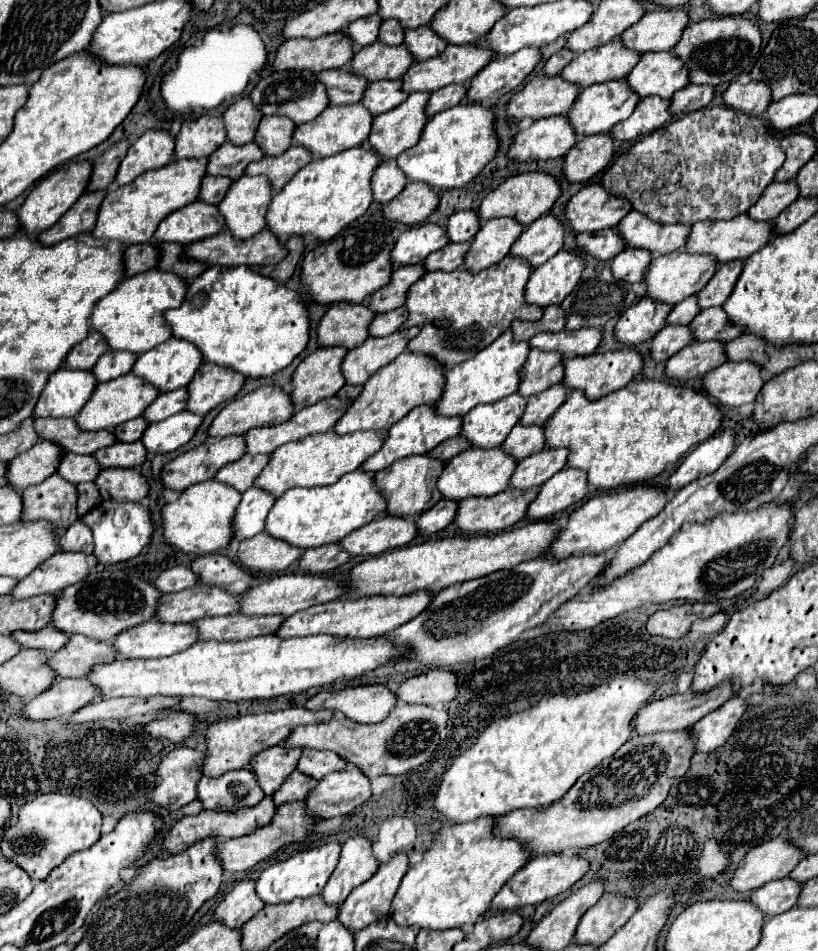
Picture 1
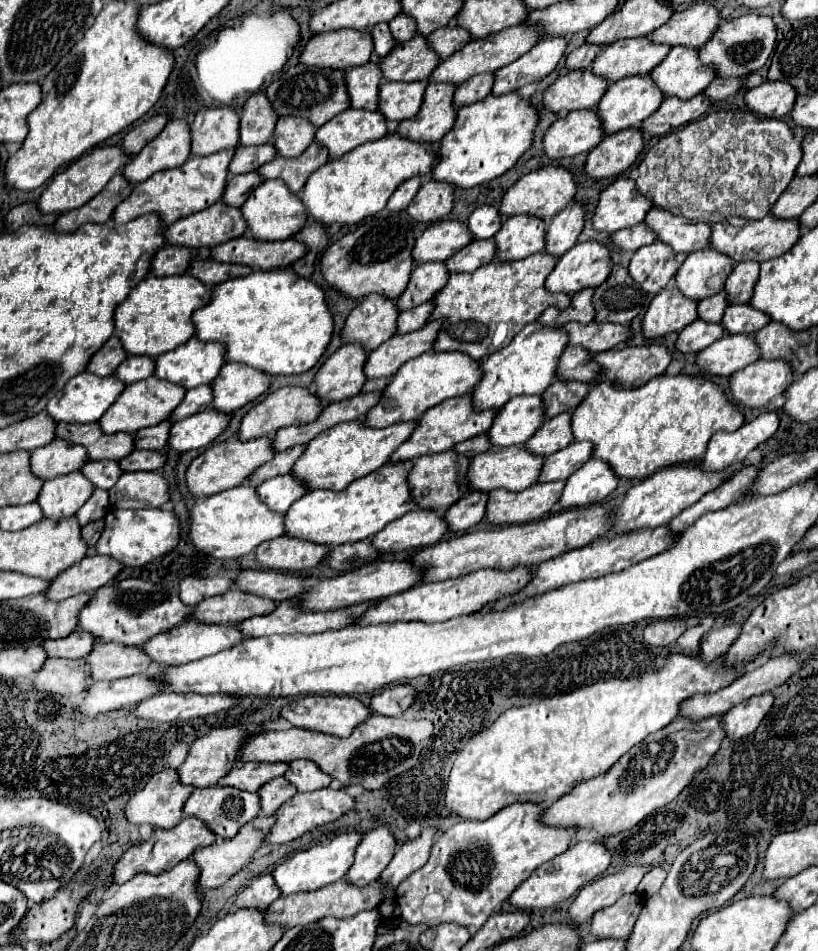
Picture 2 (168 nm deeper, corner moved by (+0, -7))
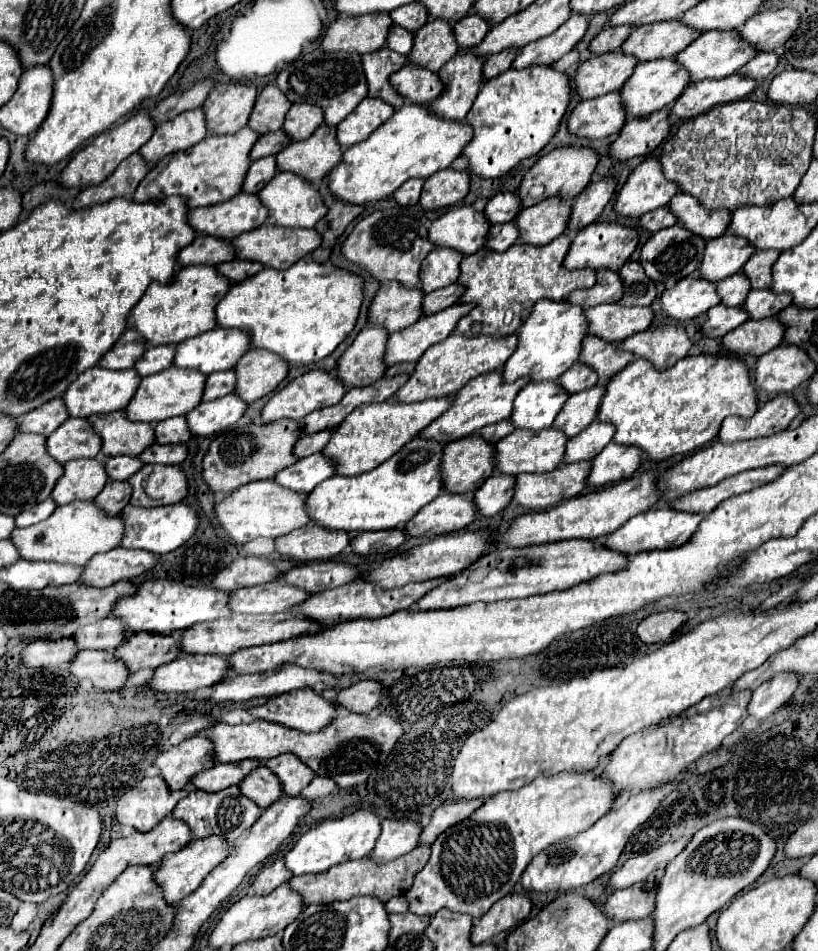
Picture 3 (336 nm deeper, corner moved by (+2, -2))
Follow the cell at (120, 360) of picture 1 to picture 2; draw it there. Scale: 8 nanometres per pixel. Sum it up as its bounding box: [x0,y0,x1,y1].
[116,356,156,384]

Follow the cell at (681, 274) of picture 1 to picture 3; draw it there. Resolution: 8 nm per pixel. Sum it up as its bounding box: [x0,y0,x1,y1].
[698,233,754,283]

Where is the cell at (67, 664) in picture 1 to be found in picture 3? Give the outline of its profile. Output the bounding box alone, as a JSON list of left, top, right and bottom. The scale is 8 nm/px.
[114,633,180,673]

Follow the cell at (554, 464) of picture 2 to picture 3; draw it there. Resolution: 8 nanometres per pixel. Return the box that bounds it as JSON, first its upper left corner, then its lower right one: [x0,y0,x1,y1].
[562,421,614,463]

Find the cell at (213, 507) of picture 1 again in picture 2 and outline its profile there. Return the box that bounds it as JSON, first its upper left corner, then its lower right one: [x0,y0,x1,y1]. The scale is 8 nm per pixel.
[190,486,284,558]

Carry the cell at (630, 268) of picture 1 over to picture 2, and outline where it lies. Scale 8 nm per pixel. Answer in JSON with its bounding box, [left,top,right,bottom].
[630,242,688,294]

